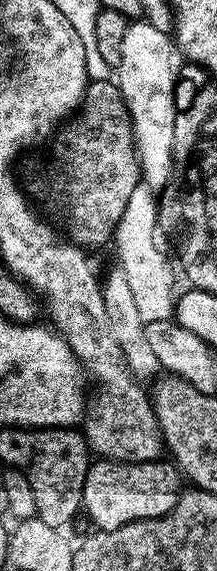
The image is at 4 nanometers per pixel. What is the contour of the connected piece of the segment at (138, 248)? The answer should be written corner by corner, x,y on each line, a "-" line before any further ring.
140,185
133,189
133,197
129,197
129,205
125,205
125,213
113,236
113,248
115,247
115,255
119,258
116,259
117,266
129,277
134,303
146,324
172,318
177,302
175,275
171,272
171,263
155,240
155,223
159,222
156,192
146,185

